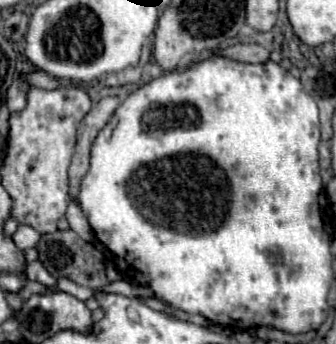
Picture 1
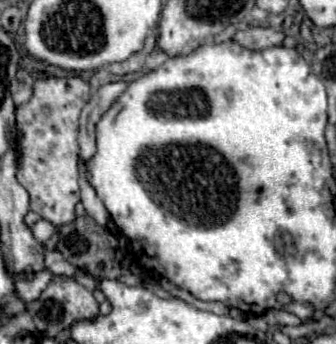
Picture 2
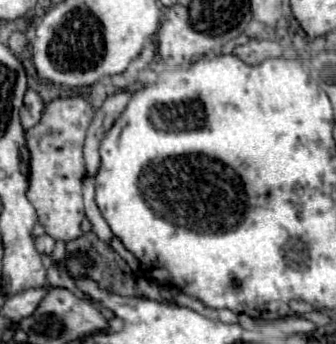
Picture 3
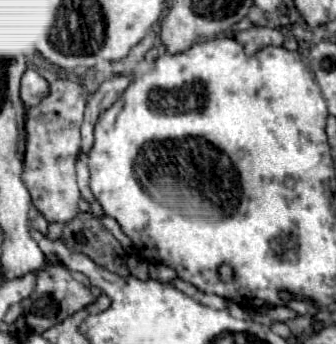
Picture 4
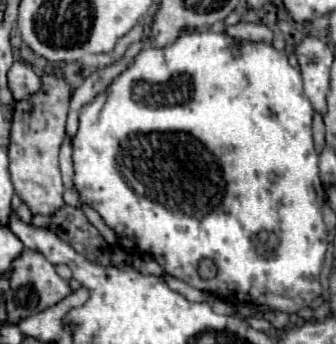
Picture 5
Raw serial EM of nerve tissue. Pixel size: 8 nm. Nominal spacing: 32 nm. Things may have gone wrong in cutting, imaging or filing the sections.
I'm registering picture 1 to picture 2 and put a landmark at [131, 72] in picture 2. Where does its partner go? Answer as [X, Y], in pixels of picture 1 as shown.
[128, 82]

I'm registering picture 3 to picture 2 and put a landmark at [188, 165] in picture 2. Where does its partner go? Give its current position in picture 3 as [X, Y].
[190, 177]

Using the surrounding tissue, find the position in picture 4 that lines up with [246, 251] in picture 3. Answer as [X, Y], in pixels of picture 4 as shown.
[237, 241]

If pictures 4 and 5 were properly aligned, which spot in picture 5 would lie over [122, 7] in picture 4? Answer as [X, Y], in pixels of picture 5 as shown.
[108, 1]

